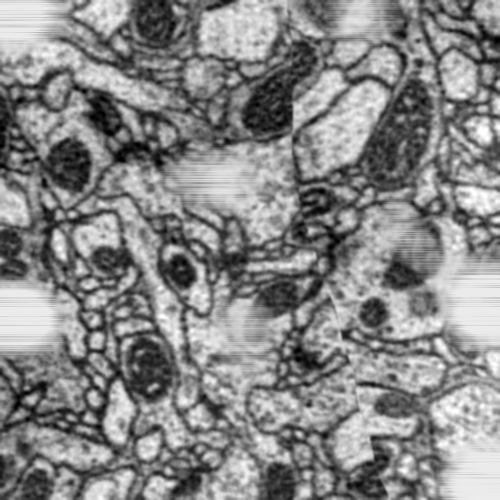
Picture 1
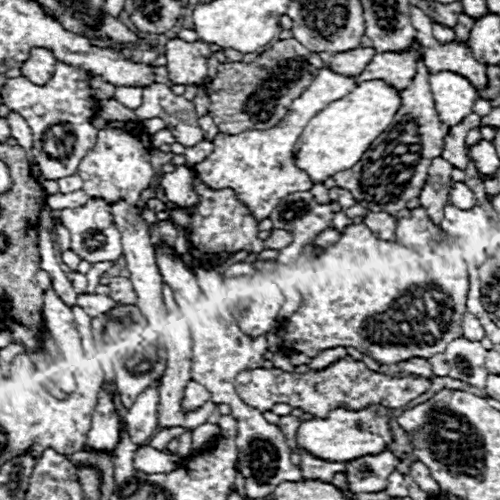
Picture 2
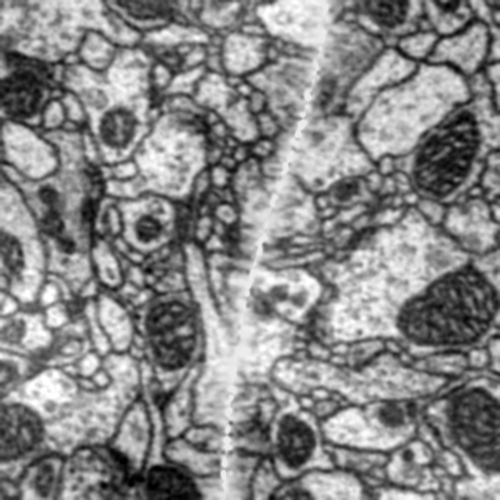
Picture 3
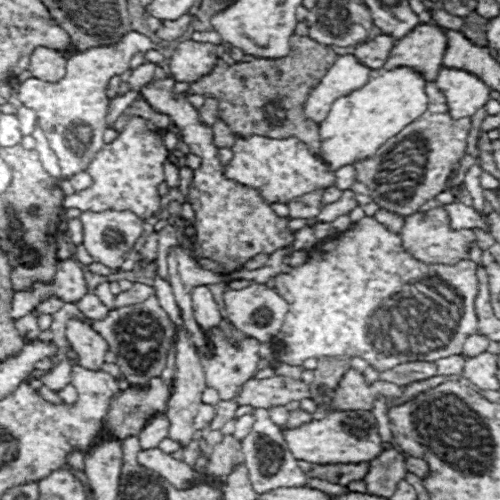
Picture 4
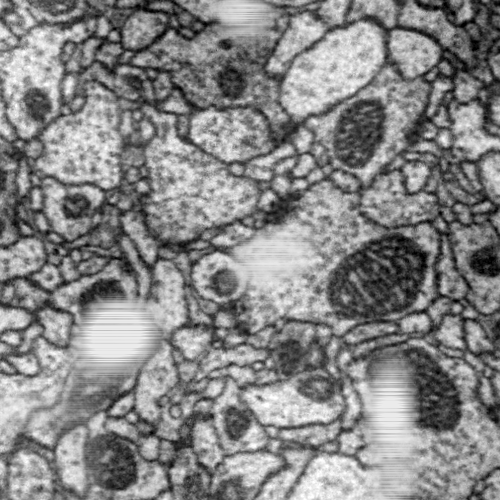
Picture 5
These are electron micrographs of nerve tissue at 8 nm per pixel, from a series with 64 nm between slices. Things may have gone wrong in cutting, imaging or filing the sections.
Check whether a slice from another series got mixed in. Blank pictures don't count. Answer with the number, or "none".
none

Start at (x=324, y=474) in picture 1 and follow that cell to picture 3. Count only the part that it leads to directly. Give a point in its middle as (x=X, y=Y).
(x=344, y=459)

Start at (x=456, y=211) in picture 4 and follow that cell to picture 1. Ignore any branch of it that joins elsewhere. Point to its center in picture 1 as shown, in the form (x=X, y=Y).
(x=478, y=202)

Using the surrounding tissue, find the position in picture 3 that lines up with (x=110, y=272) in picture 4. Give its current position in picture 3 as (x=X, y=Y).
(x=145, y=261)

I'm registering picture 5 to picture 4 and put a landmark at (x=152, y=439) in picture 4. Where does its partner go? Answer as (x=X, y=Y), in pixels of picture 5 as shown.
(x=119, y=407)

